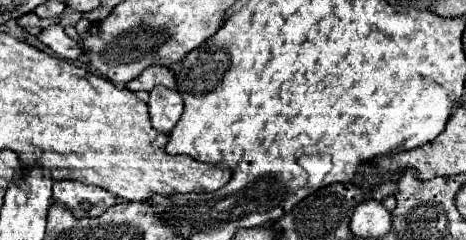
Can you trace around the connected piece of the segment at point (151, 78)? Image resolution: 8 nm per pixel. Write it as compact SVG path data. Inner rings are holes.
M151 66L143 70L137 78L127 82L129 90L153 90L155 86L165 86L165 88L175 88L175 72L167 66Z

